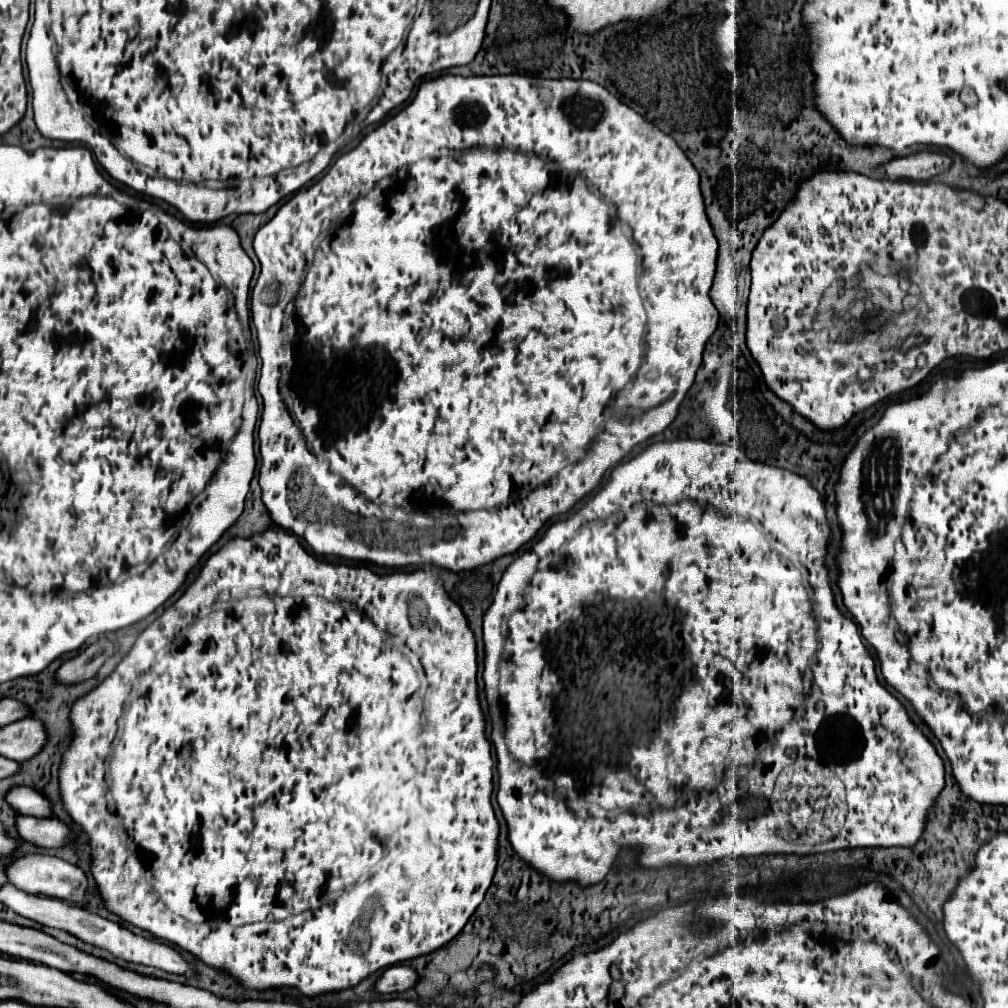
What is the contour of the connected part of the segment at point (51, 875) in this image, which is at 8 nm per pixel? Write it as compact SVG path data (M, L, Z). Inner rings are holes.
M30 854L30 856L14 860L14 864L8 866L6 874L8 874L10 884L14 884L16 888L20 888L28 894L44 894L44 896L52 896L52 898L76 902L76 904L86 902L88 876L78 866L74 866L70 862L64 862L60 858L44 856L44 854Z

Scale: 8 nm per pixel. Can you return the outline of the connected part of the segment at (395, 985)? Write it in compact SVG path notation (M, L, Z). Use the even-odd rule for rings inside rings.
M392 966L384 970L382 976L376 980L374 990L376 994L392 994L392 992L404 992L410 986L414 986L418 980L416 972L408 966Z

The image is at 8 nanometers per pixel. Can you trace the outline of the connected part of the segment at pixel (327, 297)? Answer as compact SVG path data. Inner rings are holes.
M444 74L444 76L422 82L416 96L414 96L414 100L406 108L402 108L396 116L388 118L378 128L374 128L354 150L342 154L334 162L334 166L316 184L312 184L310 188L304 188L296 196L292 196L276 212L276 216L266 226L262 226L258 230L258 234L254 238L254 250L256 250L256 256L258 256L260 266L262 266L262 272L258 276L258 282L252 290L252 300L250 300L252 302L252 320L254 320L254 326L256 326L256 334L258 334L258 342L260 342L260 358L262 358L262 370L260 370L260 382L258 382L258 392L262 394L262 400L264 400L262 420L260 420L260 428L258 428L260 458L262 458L262 468L260 468L262 502L266 504L266 508L270 512L270 518L276 526L280 526L280 528L292 532L294 536L302 538L316 554L320 554L320 556L338 556L338 558L346 558L346 560L354 560L354 562L370 562L370 564L376 564L380 568L404 568L404 566L430 564L430 566L446 568L448 572L464 572L464 570L480 568L482 564L490 564L496 558L502 558L506 554L514 554L520 546L530 542L544 528L544 524L552 516L566 514L568 510L574 508L574 504L578 500L582 500L586 494L590 494L592 492L590 484L594 484L594 490L596 490L600 486L604 474L610 468L614 468L620 460L624 460L636 444L644 442L650 436L656 436L656 434L664 432L664 428L668 428L672 424L672 420L676 418L678 408L680 408L680 404L682 404L688 388L692 386L694 376L696 376L696 372L702 364L704 346L706 346L708 338L714 334L714 330L718 326L718 320L720 320L720 314L718 314L716 306L712 304L712 300L708 296L710 288L712 288L712 282L714 282L714 274L716 274L718 240L716 240L712 224L706 216L706 206L704 206L700 190L700 176L698 176L696 168L690 164L688 156L678 148L674 138L660 132L654 124L646 122L638 112L634 112L632 108L622 104L610 92L606 92L606 88L602 88L600 84L590 82L590 80L544 80L544 78L528 78L528 76L518 76L518 74L464 78L464 76ZM610 400L614 400L616 404L610 406L612 412L608 414L608 420L606 420L602 416L602 412L604 412L604 408L608 406ZM590 440L594 440L594 480L590 480L590 476L586 476L586 456L582 458L582 452L586 452L586 444L590 444ZM380 542L388 542L390 546L410 544L412 548L410 546L406 546L406 548L402 548L402 546L400 548L386 548L386 546L378 548Z

